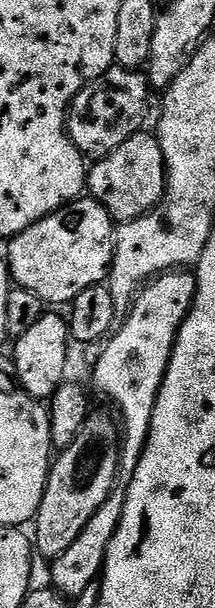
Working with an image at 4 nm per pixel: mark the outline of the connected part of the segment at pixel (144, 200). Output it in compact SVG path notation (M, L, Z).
M141 131L130 135L122 147L110 151L101 161L95 162L86 173L86 189L93 201L96 201L105 209L113 222L137 221L142 215L146 215L164 197L164 189L168 186L168 166L163 161L162 147L155 132Z

